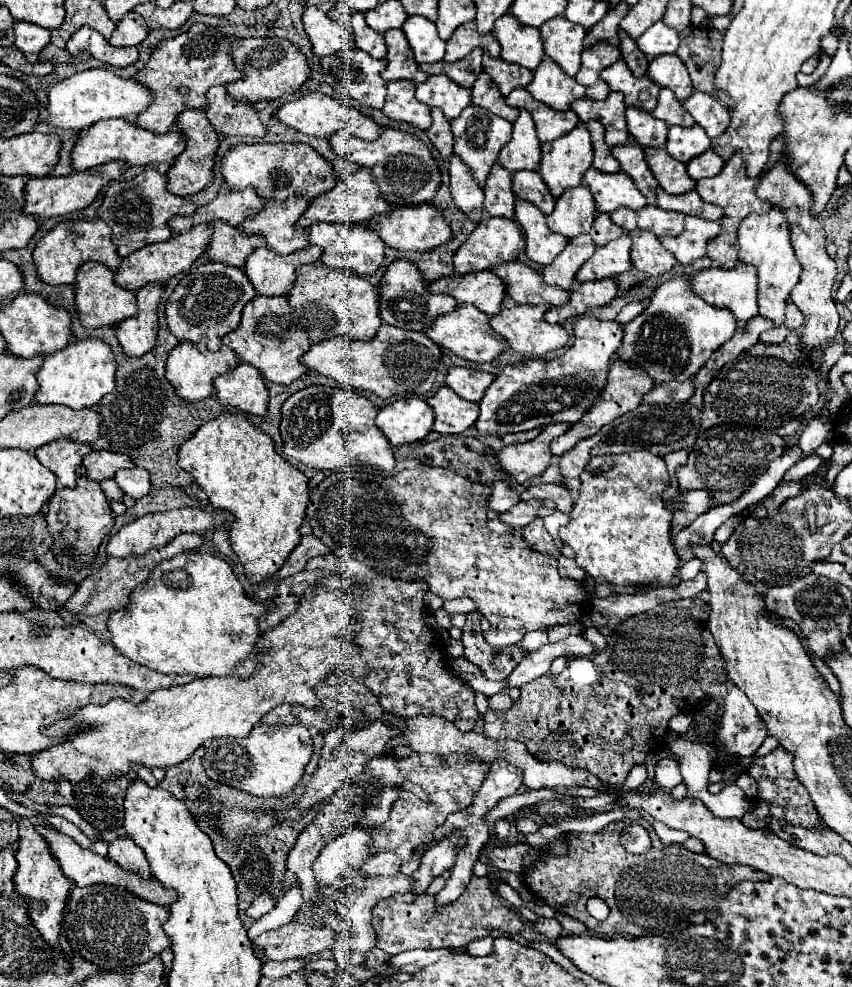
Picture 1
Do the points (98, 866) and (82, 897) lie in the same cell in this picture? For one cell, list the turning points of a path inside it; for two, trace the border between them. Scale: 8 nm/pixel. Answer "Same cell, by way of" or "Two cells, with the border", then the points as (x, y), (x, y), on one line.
Two cells, with the border (74, 885), (87, 887), (93, 884), (113, 884), (113, 886), (120, 886), (129, 892), (133, 892), (133, 894), (136, 894), (143, 900)

